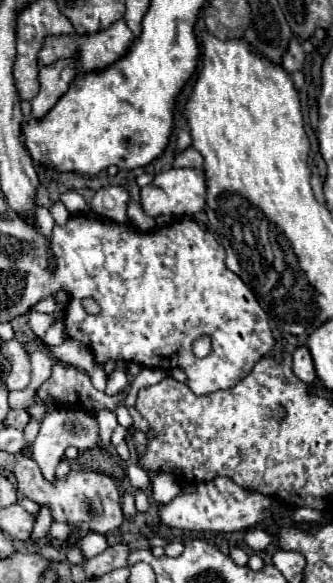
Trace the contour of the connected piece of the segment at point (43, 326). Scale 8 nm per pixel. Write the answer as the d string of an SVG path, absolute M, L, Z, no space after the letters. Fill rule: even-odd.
M31 311L29 313L29 327L33 329L35 335L43 337L45 331L57 321L55 315L49 315L49 313L37 313L37 311Z

